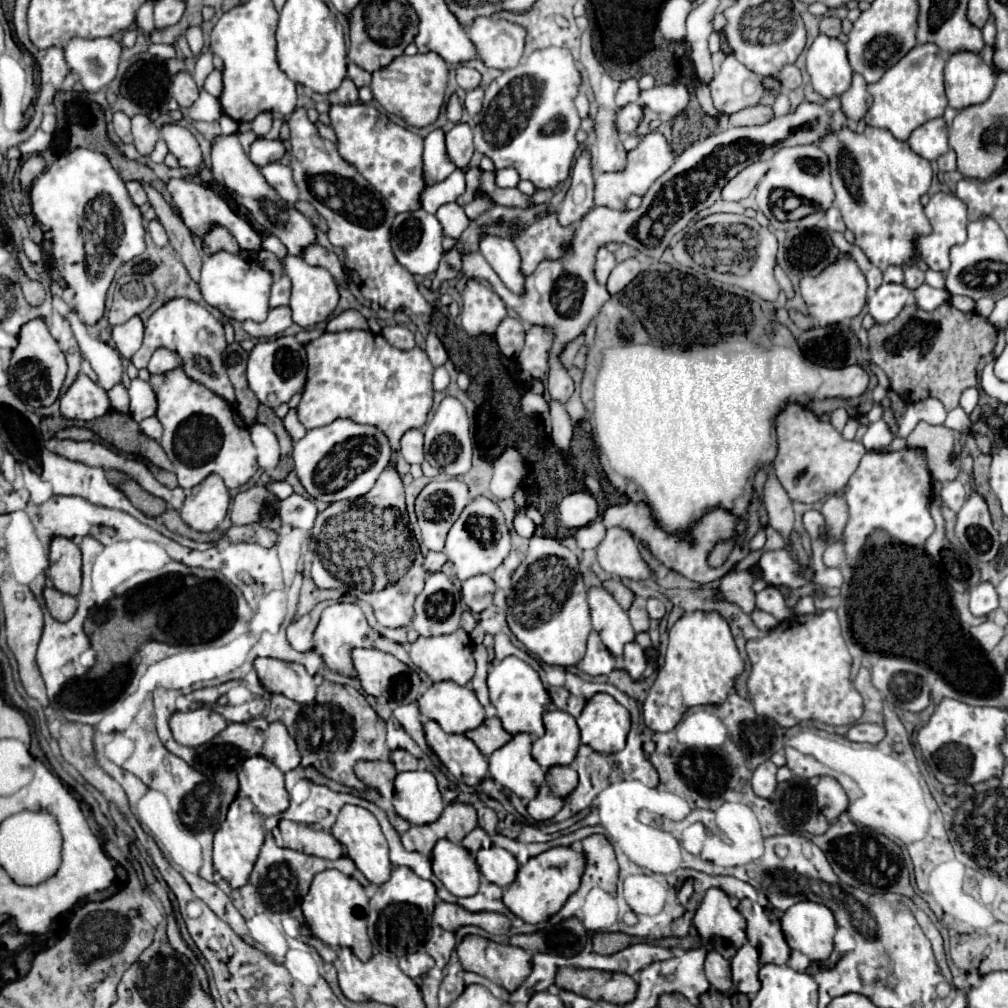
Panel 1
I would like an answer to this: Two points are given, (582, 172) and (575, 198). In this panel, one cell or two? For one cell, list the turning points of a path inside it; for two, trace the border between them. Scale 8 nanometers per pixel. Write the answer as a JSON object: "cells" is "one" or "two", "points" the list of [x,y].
{"cells":"one","points":[[574,185]]}

